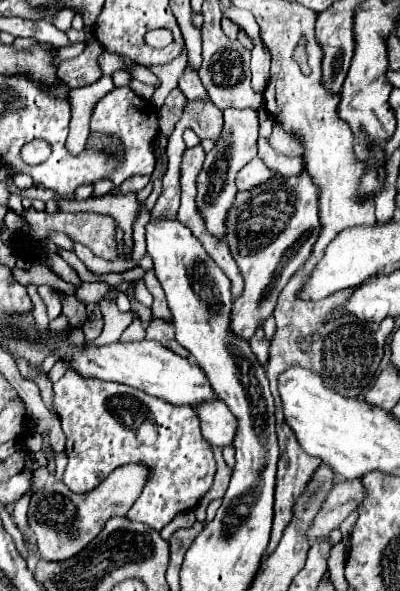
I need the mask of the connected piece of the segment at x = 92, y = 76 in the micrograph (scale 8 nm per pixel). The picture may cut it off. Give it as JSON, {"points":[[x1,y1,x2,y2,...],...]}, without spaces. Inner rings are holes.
{"points":[[97,40,87,42,86,50,80,56,62,60,58,64,58,78,64,80,70,88,80,88,96,82,102,76,97,62,102,52,103,48]]}

